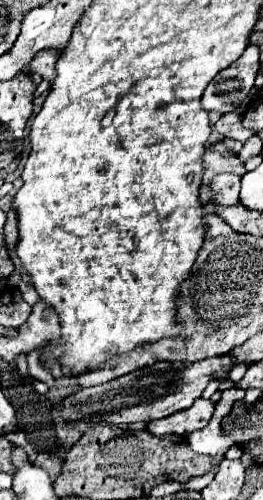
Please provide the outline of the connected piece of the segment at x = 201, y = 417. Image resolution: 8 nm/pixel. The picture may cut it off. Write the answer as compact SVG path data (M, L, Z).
M198 399L194 401L194 405L182 413L174 413L170 417L158 419L158 421L150 421L148 423L148 431L154 435L168 435L168 433L176 433L176 435L188 435L194 433L198 429L204 429L208 425L208 421L214 415L214 403L210 399Z

